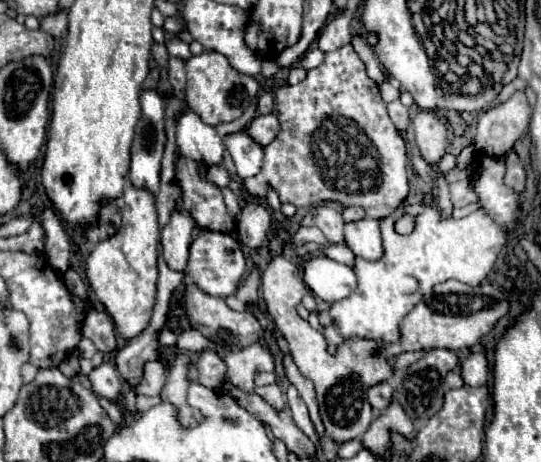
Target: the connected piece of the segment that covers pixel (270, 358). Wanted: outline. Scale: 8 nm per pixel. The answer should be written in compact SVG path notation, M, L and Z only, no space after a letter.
M261 343L249 345L247 349L241 349L237 353L227 353L223 359L227 363L225 381L233 383L243 391L253 389L253 377L257 373L273 371L275 367L275 353Z

